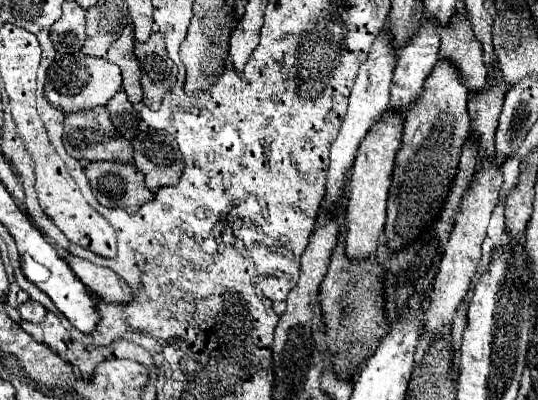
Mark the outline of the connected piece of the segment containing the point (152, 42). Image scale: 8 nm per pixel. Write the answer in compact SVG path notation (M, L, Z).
M151 32L149 40L135 42L135 56L141 62L141 86L143 104L159 108L163 96L175 86L177 66L167 56L161 32Z

